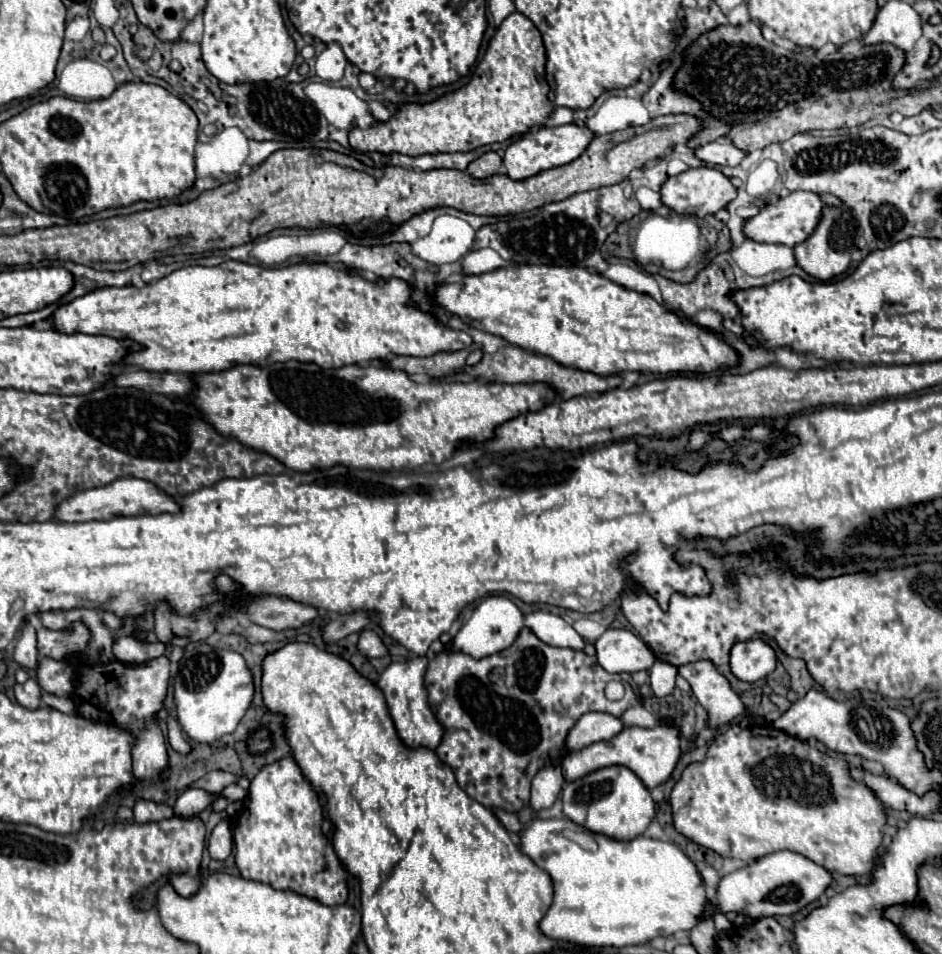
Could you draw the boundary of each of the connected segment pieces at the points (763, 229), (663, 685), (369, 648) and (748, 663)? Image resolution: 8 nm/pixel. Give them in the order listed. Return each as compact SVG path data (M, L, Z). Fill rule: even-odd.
M793 191L791 195L781 197L775 203L767 203L755 217L747 219L743 225L743 233L747 239L757 243L779 243L779 245L795 247L813 233L813 229L821 219L823 205L825 203L811 191Z
M655 661L651 667L651 689L657 697L667 697L675 689L677 667L665 661Z
M363 629L359 633L359 651L367 657L383 657L387 655L387 647L379 639L379 635L371 629Z
M763 639L741 641L731 647L731 671L741 681L757 681L769 675L775 665L777 657L773 647Z

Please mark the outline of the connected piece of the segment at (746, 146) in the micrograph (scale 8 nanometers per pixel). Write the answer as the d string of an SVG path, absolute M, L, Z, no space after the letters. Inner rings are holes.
M747 23L743 27L719 25L697 37L683 51L683 65L675 73L671 87L687 93L689 97L695 97L695 101L703 105L703 111L727 123L727 139L731 139L737 149L755 151L777 141L787 141L795 133L805 133L813 129L855 127L867 123L877 113L891 113L895 101L883 101L883 97L901 99L901 95L907 93L893 87L893 77L903 69L903 65L905 51L895 45L863 45L855 53L839 49L837 53L823 55L819 61L817 55L787 51L771 41L765 41L759 25L755 23Z

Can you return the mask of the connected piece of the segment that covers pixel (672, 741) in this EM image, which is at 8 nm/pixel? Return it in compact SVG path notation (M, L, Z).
M659 721L653 729L625 727L621 733L617 733L609 741L591 743L585 749L567 755L563 761L563 777L565 777L565 781L577 781L579 777L593 773L595 769L603 769L603 767L611 767L611 765L625 765L645 783L647 789L653 789L671 777L679 757L681 757L679 727L675 727L673 723Z

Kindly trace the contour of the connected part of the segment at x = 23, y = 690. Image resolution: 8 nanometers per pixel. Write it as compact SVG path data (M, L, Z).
M27 679L25 683L17 683L15 687L15 699L27 707L27 709L37 709L41 703L41 689L35 679Z

